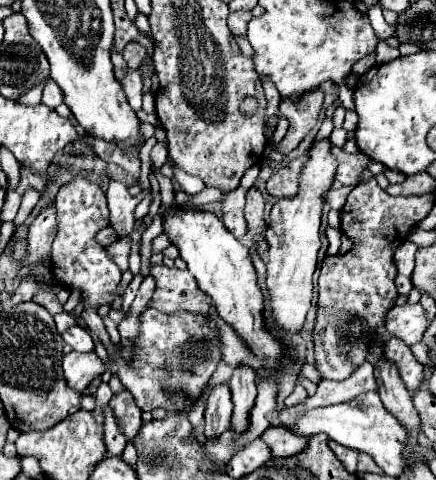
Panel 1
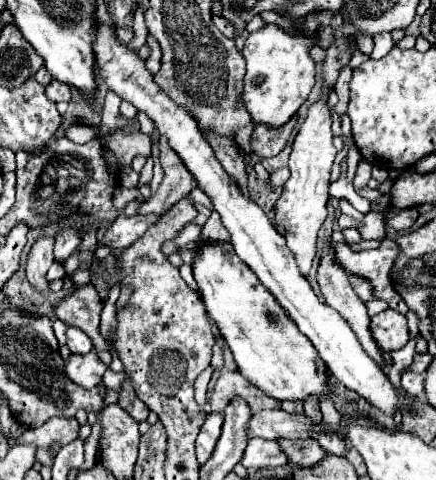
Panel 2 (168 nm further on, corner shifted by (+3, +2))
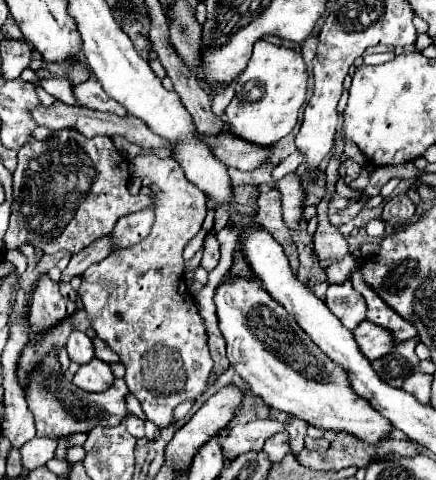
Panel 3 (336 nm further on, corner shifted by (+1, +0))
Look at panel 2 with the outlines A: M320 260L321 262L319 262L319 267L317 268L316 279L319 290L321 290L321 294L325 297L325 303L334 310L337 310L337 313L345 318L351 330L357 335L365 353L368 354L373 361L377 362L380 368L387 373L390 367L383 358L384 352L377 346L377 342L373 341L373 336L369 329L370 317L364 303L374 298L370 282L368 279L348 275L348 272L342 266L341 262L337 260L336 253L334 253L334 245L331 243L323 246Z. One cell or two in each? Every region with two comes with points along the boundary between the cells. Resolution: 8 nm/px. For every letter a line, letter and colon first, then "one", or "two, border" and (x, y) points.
A: two, border (348, 275), (349, 285), (363, 302)

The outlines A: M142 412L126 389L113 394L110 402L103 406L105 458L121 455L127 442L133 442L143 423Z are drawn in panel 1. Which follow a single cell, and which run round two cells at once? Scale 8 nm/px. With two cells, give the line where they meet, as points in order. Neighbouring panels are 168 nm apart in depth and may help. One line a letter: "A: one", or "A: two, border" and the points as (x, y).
A: two, border (109, 403), (108, 405), (119, 423), (122, 435), (127, 441)

